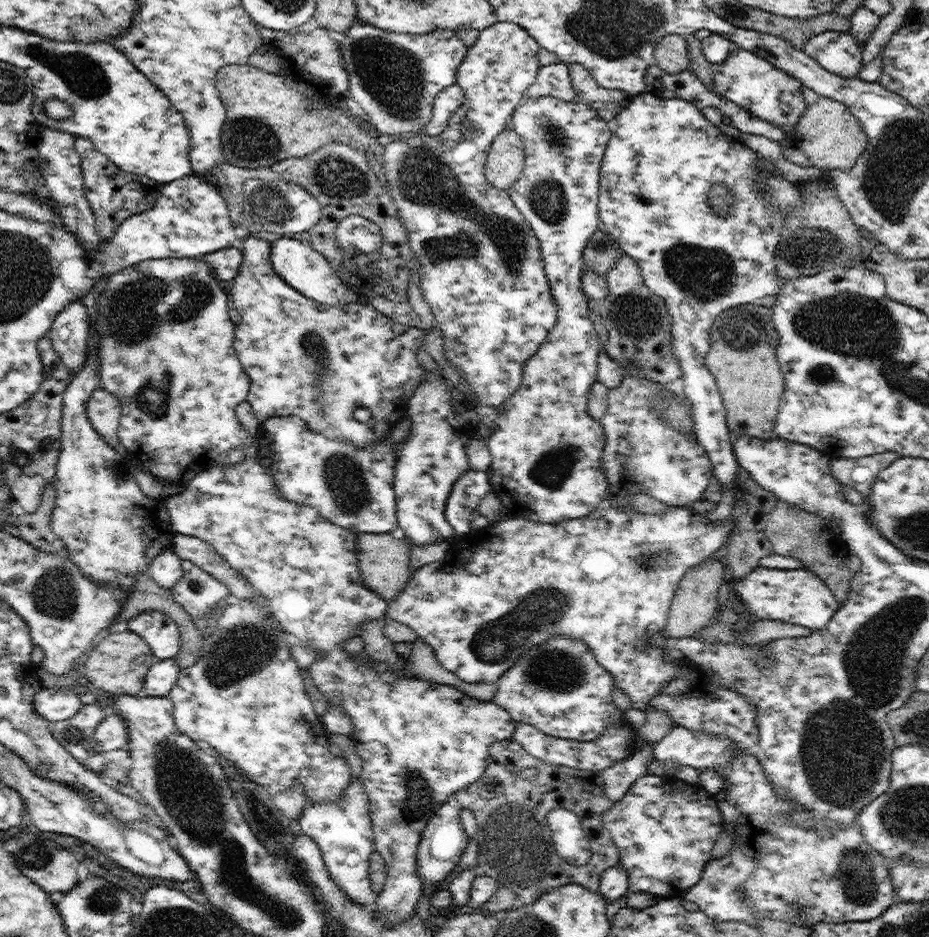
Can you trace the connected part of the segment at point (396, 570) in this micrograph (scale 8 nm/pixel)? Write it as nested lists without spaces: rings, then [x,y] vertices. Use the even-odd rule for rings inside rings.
[[[358,532],[357,557],[362,580],[370,590],[379,594],[385,601],[393,601],[408,584],[411,577],[410,557],[412,544],[398,533]]]

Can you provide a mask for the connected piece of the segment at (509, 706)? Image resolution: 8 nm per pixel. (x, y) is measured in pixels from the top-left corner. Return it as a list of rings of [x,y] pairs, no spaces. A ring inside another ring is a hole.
[[[555,636],[537,644],[519,656],[497,682],[492,701],[503,706],[517,723],[526,723],[556,738],[586,742],[594,740],[610,724],[624,725],[622,712],[614,705],[615,682],[593,655],[591,648],[579,638]]]

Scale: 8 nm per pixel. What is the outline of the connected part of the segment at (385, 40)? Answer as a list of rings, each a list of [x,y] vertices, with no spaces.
[[[357,18],[345,33],[340,52],[346,72],[349,74],[349,93],[370,116],[369,128],[383,139],[414,134],[423,131],[432,118],[437,95],[456,84],[458,67],[467,55],[467,46],[456,30],[437,28],[428,34],[402,34],[382,30]]]

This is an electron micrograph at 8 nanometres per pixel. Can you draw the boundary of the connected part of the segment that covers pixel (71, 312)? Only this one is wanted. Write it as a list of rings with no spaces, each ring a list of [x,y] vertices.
[[[81,300],[64,307],[48,333],[56,355],[72,376],[84,367],[90,338],[90,320]]]

